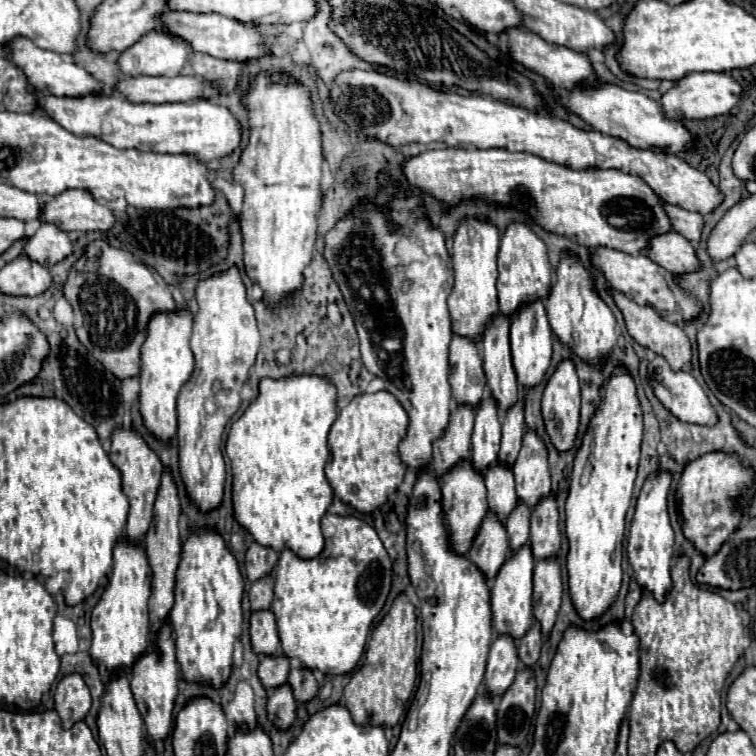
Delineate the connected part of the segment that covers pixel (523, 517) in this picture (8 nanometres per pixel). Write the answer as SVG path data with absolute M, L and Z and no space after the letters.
M517 503L511 517L507 517L507 521L505 521L511 553L521 549L529 541L529 517L531 517L529 507L523 503Z

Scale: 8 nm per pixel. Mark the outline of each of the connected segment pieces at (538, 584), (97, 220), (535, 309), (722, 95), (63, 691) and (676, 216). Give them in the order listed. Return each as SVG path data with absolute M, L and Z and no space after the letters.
M555 559L539 561L533 569L533 617L547 637L555 625L561 605L561 569Z
M67 189L47 203L45 221L59 225L67 233L109 231L115 225L115 215L109 205L99 203L87 189Z
M541 301L521 307L519 313L511 319L511 357L513 357L517 383L525 391L537 387L545 379L545 373L551 365L551 341L553 341L551 327Z
M687 73L659 99L667 119L709 119L727 113L739 99L741 85L729 73Z
M73 673L59 681L55 691L55 711L61 717L63 729L71 729L75 723L83 721L91 707L91 695L81 675Z
M663 203L663 209L669 215L671 227L675 233L683 235L689 241L699 241L701 239L701 227L703 227L703 217L699 213L691 213L687 209L675 207L675 205L667 205Z

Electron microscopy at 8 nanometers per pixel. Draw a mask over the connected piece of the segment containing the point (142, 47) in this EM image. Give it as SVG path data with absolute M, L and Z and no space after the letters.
M151 31L143 35L131 49L125 49L117 63L125 77L165 75L175 77L187 63L191 45L171 33Z

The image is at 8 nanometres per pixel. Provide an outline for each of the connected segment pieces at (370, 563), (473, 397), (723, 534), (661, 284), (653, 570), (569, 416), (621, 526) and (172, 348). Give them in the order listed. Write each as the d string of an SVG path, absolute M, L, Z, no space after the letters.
M327 513L321 523L325 535L325 549L315 559L299 559L285 549L275 567L275 599L271 611L277 619L283 655L301 659L303 669L319 669L325 675L345 675L357 667L373 627L375 617L381 613L391 587L391 559L379 541L375 529L365 521L347 515Z
M453 335L449 347L449 363L449 383L455 403L477 409L481 405L481 399L485 399L487 395L487 381L479 355L479 345L467 337Z
M707 453L685 465L677 485L677 501L681 511L683 535L695 545L703 557L711 557L719 551L723 541L735 531L743 513L735 507L735 497L745 497L743 505L751 501L755 485L755 473L749 467L741 465L737 455L727 453Z
M597 247L597 249L591 249L591 263L597 271L601 271L605 275L607 283L613 289L625 293L625 297L635 301L637 305L651 305L667 321L673 321L673 323L691 321L701 311L701 305L693 297L689 297L683 289L679 289L675 285L675 275L667 273L663 267L653 263L643 253L629 255L629 253L623 253L623 251L609 249L609 247Z
M653 473L637 499L637 509L631 521L629 539L627 539L627 559L633 569L633 579L639 587L649 591L659 603L665 601L669 589L671 589L671 577L669 567L673 559L673 529L667 515L667 493L671 485L669 473Z
M561 361L553 377L549 379L543 401L541 401L541 413L545 421L545 431L549 435L549 441L557 451L569 451L575 447L577 431L579 431L579 379L575 375L575 367L571 361Z
M617 369L609 379L607 387L601 391L603 403L593 415L591 425L583 437L583 445L575 455L575 465L571 473L569 497L565 503L565 525L569 539L567 553L567 575L569 575L569 595L575 611L581 619L593 621L599 619L617 599L621 587L621 557L623 557L623 531L625 531L625 513L629 509L633 483L639 463L639 447L643 435L643 415L635 395L635 383L627 369Z
M185 309L177 313L157 313L149 321L147 339L141 349L141 393L139 393L139 413L143 417L145 427L161 439L163 443L171 443L177 433L177 411L175 399L179 395L181 385L193 373L193 353L189 347L191 341L191 325L193 319Z

